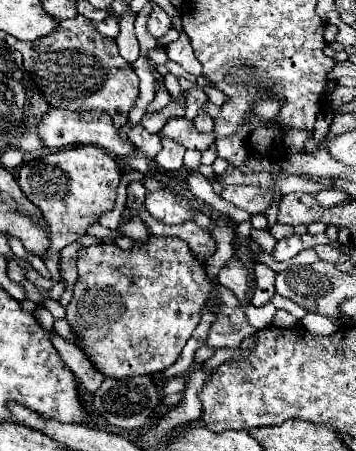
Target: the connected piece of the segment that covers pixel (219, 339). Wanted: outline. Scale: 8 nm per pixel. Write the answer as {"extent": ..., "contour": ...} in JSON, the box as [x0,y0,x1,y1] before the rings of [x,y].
{"extent":[207,286,255,348],"contour":[[[215,286],[213,294],[219,296],[221,306],[217,310],[217,320],[211,324],[207,344],[213,348],[237,348],[241,342],[255,334],[255,328],[245,316],[245,306],[223,286]]]}

